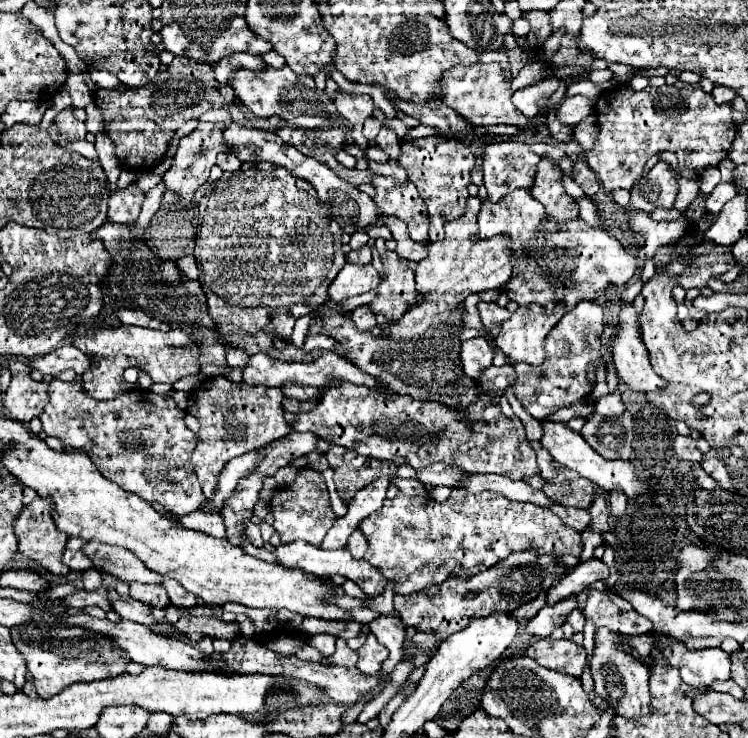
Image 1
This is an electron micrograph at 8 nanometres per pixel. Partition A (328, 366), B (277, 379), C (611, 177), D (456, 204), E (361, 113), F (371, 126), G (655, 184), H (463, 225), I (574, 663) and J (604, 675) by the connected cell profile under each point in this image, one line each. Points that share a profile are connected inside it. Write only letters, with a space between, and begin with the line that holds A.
A B
C
D
E
F
G
H
I
J

